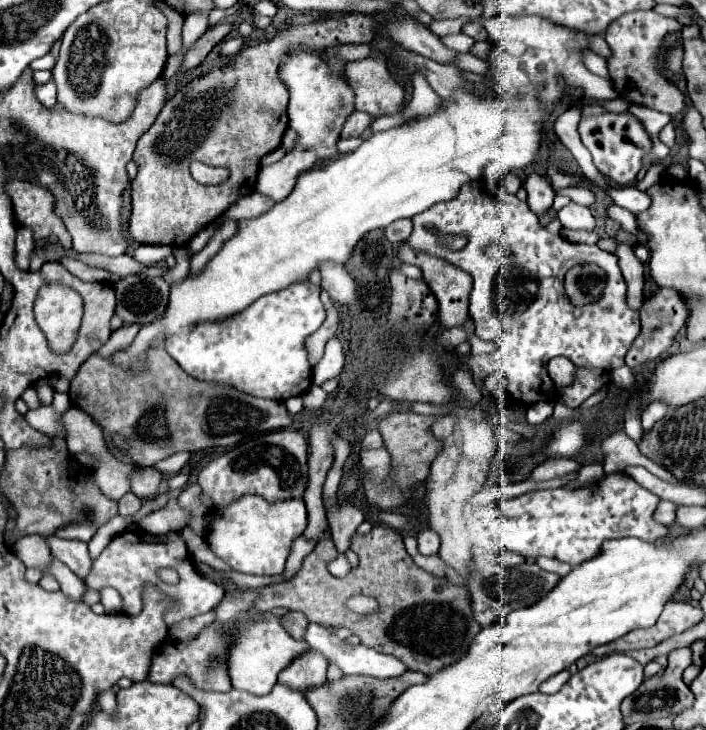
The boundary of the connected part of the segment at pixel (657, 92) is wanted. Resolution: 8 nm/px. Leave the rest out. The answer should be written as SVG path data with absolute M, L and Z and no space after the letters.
M653 10L629 12L611 22L605 32L605 40L613 50L613 58L609 58L609 74L615 88L635 104L643 104L647 108L679 114L685 110L685 94L659 72L659 54L663 46L663 38L669 34L677 34L683 30L683 24L677 24L673 18L665 18Z

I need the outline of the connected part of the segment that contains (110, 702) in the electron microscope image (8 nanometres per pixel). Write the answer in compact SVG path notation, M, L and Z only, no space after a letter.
M107 690L107 692L99 694L97 704L99 704L101 710L107 710L109 714L115 714L115 706L117 706L117 702L115 702L115 694L113 694L113 690Z

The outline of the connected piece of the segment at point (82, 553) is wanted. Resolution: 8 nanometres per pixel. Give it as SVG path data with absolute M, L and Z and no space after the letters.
M43 536L53 558L67 564L79 578L85 578L91 570L91 558L87 554L87 544L79 540L61 540L57 536Z

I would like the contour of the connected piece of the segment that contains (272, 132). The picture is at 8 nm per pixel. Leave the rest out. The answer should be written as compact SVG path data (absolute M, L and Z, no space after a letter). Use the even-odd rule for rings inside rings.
M347 14L345 18L289 26L269 42L243 48L231 64L211 68L191 84L187 84L189 78L183 76L177 84L179 92L167 100L155 124L137 140L133 160L139 172L131 182L131 236L139 244L187 246L197 232L215 222L233 202L253 192L259 160L279 148L281 136L287 130L289 94L287 86L279 82L279 62L283 62L285 54L291 54L291 50L301 48L339 54L339 58L345 60L373 58L379 52L371 44L363 44L373 40L373 32L375 22L365 14ZM191 160L223 166L229 170L229 178L219 186L203 186L189 174Z

